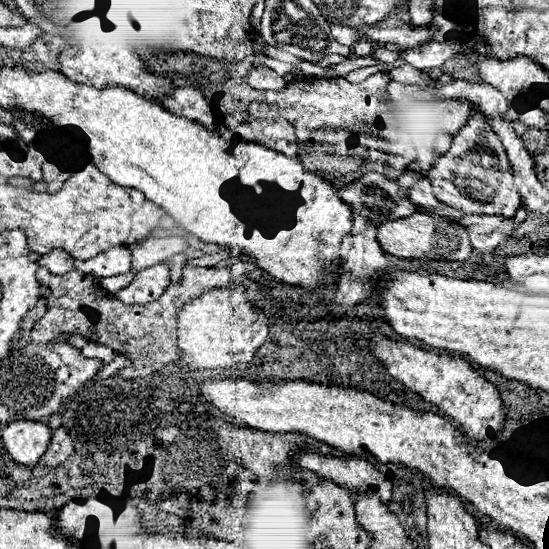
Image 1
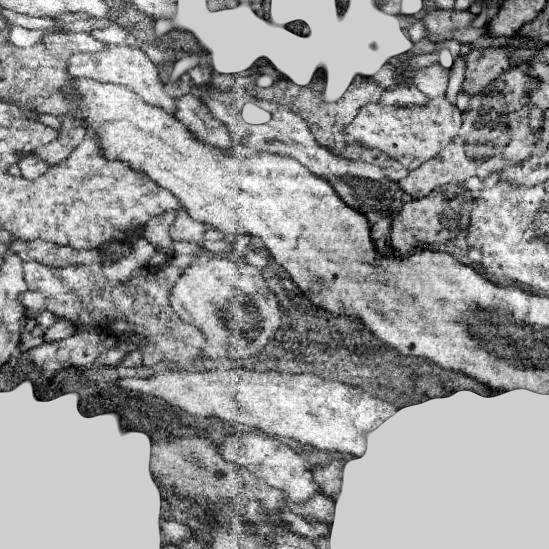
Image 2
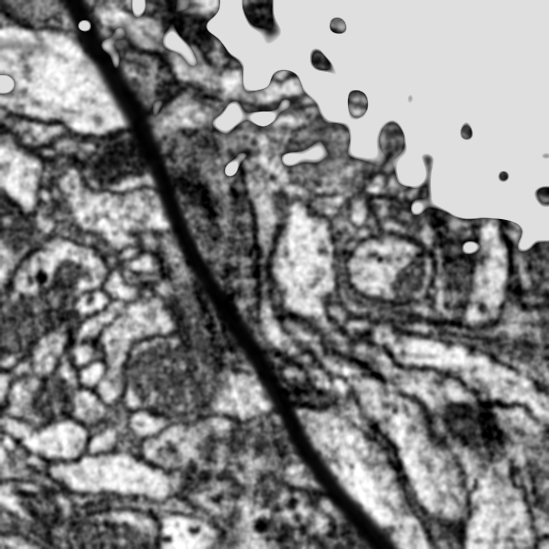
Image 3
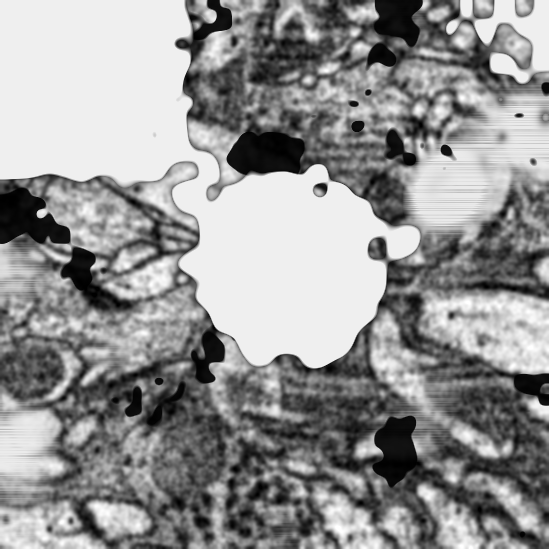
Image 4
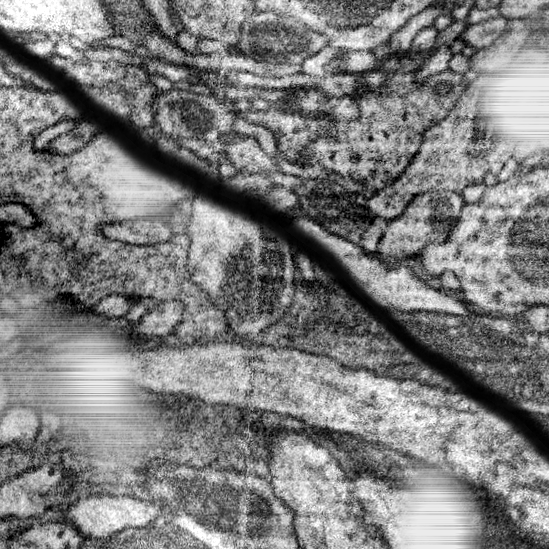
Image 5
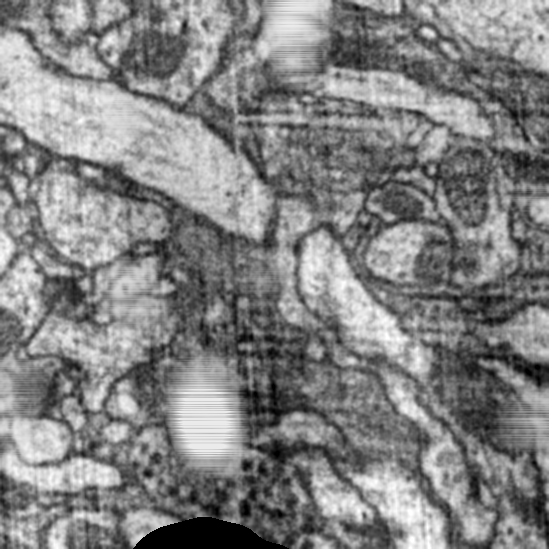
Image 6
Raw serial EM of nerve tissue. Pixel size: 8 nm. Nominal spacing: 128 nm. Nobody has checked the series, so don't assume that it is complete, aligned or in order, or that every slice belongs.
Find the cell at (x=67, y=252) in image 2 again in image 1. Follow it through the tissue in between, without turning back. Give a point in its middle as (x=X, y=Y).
(x=59, y=263)

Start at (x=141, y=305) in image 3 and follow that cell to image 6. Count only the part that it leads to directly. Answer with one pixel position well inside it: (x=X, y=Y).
(x=108, y=353)

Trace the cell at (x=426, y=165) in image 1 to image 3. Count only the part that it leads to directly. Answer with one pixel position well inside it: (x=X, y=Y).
(x=406, y=219)

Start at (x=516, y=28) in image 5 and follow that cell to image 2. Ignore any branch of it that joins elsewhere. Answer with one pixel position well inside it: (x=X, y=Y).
(x=484, y=66)

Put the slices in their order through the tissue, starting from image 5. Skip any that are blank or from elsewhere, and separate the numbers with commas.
5, 2, 1, 4, 6, 3

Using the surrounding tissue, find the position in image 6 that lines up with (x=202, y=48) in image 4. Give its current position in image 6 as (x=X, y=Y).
(x=188, y=50)

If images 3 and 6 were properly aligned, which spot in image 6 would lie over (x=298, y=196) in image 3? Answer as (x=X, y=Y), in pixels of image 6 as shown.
(x=310, y=189)

